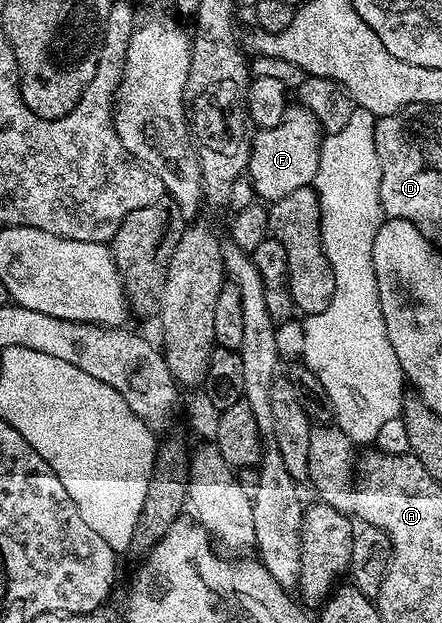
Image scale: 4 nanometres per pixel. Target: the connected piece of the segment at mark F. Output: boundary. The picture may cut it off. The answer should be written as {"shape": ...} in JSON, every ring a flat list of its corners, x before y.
{"shape":[[303,104,289,105,282,120,274,124,274,128,257,129,252,136,252,151,246,171,246,177,252,181,257,199,275,200,290,196,294,188,312,186,318,172,321,145,320,121]]}

